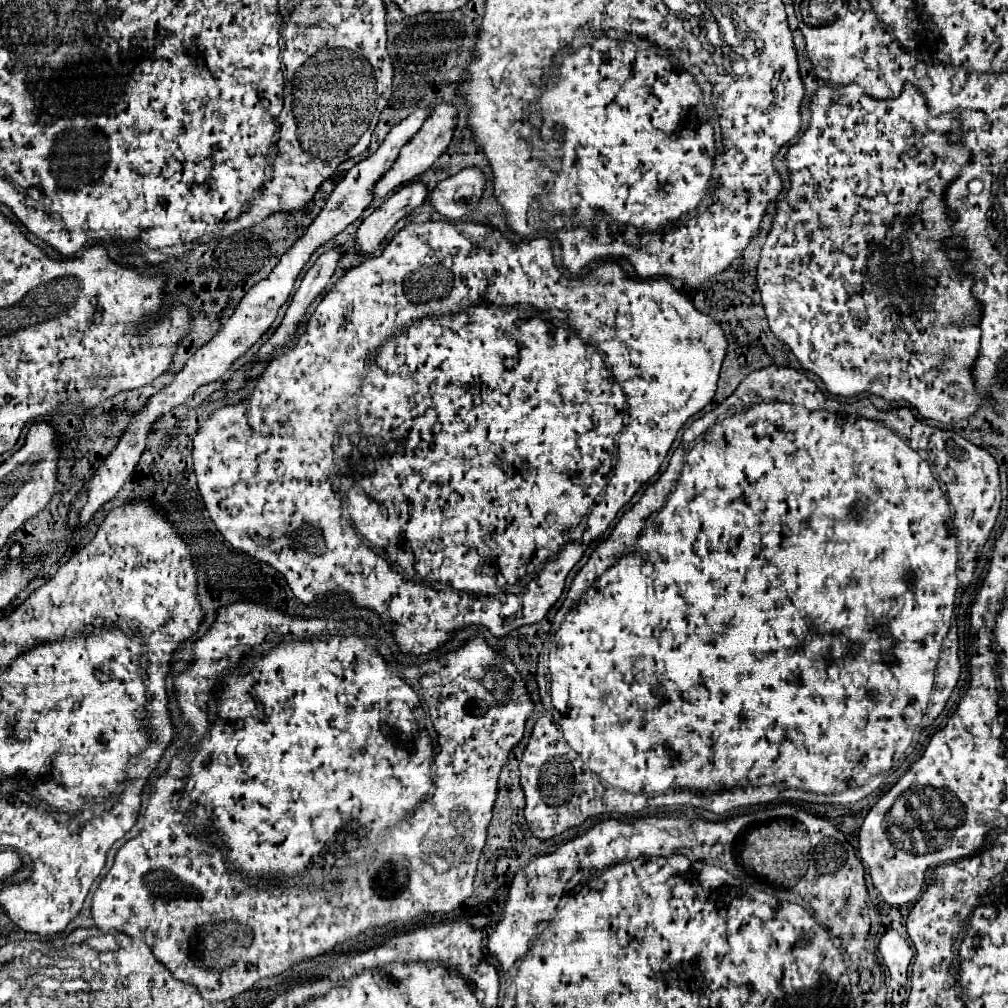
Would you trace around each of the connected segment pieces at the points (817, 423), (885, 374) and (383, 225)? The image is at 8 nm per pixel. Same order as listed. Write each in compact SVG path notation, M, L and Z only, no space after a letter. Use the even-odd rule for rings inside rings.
M768 366L752 372L736 388L736 392L727 398L724 404L720 404L720 408L730 408L736 414L718 422L692 448L692 452L688 454L688 462L684 464L684 470L680 474L680 480L676 482L676 478L672 476L668 478L664 474L660 476L658 482L650 484L642 494L642 498L622 514L612 534L598 544L598 548L592 552L586 566L576 574L572 588L568 592L570 604L574 602L574 592L584 592L584 594L570 608L560 630L548 634L544 640L535 672L540 700L544 704L544 714L536 720L532 736L528 740L528 746L520 762L520 786L526 796L524 818L530 826L530 832L536 838L548 840L552 836L558 836L568 828L580 826L590 816L606 813L632 814L648 806L662 806L662 804L690 802L716 814L724 814L737 807L780 800L806 800L818 804L846 806L867 796L867 791L862 793L862 787L852 786L860 786L872 776L890 770L892 764L900 760L900 756L906 752L906 748L912 745L916 730L922 729L924 725L930 726L928 723L931 724L938 714L941 714L960 676L958 636L956 636L956 628L952 628L953 622L950 627L952 612L954 612L954 596L958 590L958 578L956 578L958 550L956 550L956 532L952 520L954 517L954 522L970 522L970 534L978 534L980 544L984 546L996 522L1000 500L1002 500L998 464L984 448L974 446L972 442L964 440L958 434L926 426L926 436L924 436L920 420L908 408L878 412L870 404L870 400L862 400L862 408L866 410L864 416L870 414L868 420L858 414L842 416L828 410L816 410L816 408L828 408L828 404L830 404L828 398L818 390L818 386L812 380L808 380L804 374L796 372L794 368ZM654 512L658 512L656 522L642 534L648 518ZM814 626L826 628L828 632L832 632L832 636L840 636L840 666L836 666L838 658L832 656L830 646L826 646L824 638L828 634L820 630L818 634L810 636L810 628ZM816 636L818 636L818 648L814 644L810 646L810 640Z
M824 84L814 92L814 96L808 102L808 108L810 108L808 128L798 138L798 142L794 142L788 148L788 152L784 156L788 172L790 172L790 190L782 200L776 202L776 214L772 218L772 226L770 226L770 232L768 232L766 242L762 246L760 262L758 262L758 268L756 268L756 284L758 284L760 296L762 296L762 304L764 304L764 312L766 312L766 320L770 324L770 330L774 332L774 336L780 342L784 342L792 350L792 354L798 358L798 362L802 364L804 370L814 372L824 382L824 386L830 394L850 398L850 396L860 394L860 392L870 392L870 394L882 396L888 402L906 400L908 404L912 404L920 412L920 416L930 418L930 420L940 420L940 422L954 422L954 420L968 418L982 404L994 406L992 396L980 396L980 392L976 392L976 386L972 384L972 362L976 362L976 356L978 356L978 350L980 350L980 326L978 326L978 322L980 322L980 302L972 296L972 276L968 276L968 272L964 272L960 268L960 264L968 256L964 256L964 252L960 252L960 248L944 246L944 240L952 238L952 220L948 222L948 206L944 202L944 192L946 192L948 184L952 180L956 180L958 166L962 168L962 166L970 164L970 158L972 158L972 154L966 152L966 148L960 140L952 140L948 136L952 130L956 130L960 126L958 114L950 112L950 114L944 114L944 116L938 116L938 118L930 116L926 100L924 100L924 96L920 96L920 90L914 84L906 84L902 94L898 98L892 98L892 100L874 100L868 94L864 94L862 88L856 86L856 84L846 84L846 86L840 86L840 88ZM920 204L922 207L921 217L918 220L912 219L913 222L910 225L910 216L914 216L918 212ZM898 218L906 220L904 224L905 227L907 225L907 231L904 230L901 234L900 238L902 240L896 240L896 244L904 242L904 250L894 254L894 258L900 260L908 270L912 270L914 266L924 268L924 272L936 280L934 288L922 288L924 304L922 304L920 310L908 310L906 306L900 304L898 296L886 294L884 290L878 290L872 284L874 280L870 280L874 274L878 274L878 262L882 258L880 252L874 254L874 248L876 248L874 244L886 240L888 230L892 228L892 224ZM810 282L820 282L820 284L814 290L810 290Z
M410 182L394 192L380 208L376 208L358 228L356 250L360 254L374 254L386 234L394 224L408 212L418 208L428 196L428 186L424 182Z

